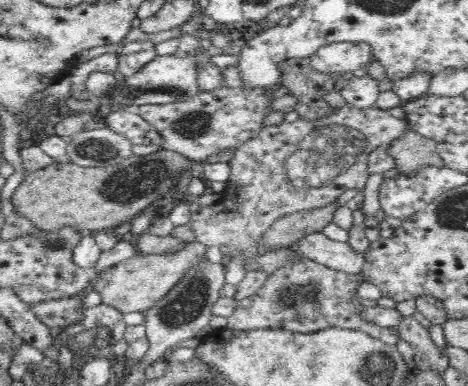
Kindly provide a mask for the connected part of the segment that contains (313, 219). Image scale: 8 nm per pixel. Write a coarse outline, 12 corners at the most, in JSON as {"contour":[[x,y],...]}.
{"contour":[[338,203],[282,215],[258,241],[256,256],[290,248],[332,223]]}

